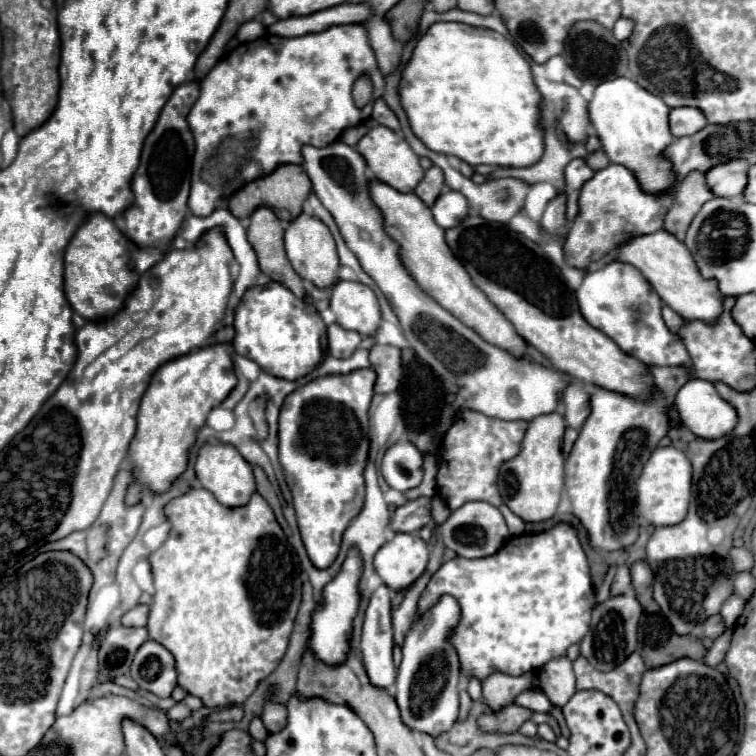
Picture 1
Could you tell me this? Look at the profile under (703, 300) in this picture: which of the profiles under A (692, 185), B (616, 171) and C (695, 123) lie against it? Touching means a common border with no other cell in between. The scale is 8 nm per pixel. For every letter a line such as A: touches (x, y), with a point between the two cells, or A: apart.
A: touches (673, 235)
B: touches (636, 236)
C: apart

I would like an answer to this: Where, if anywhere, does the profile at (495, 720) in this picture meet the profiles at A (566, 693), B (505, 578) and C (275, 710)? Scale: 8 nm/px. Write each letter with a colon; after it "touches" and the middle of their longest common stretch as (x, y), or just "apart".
A: apart
B: apart
C: apart

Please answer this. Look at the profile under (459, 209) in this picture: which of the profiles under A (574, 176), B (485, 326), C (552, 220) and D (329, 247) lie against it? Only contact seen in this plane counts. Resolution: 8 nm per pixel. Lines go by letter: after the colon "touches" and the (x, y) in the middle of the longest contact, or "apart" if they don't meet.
A: apart
B: touches (435, 220)
C: apart
D: apart

